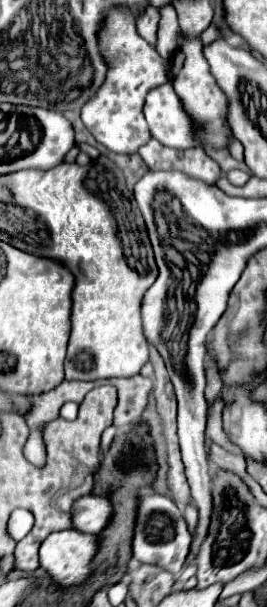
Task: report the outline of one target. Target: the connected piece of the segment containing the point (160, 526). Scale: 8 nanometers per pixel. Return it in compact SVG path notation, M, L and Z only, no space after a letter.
M160 493L140 495L138 519L136 519L134 541L132 541L136 561L158 565L158 567L170 571L172 575L178 575L182 571L186 557L188 557L190 543L192 543L192 535L188 531L184 515L170 497L160 495Z

